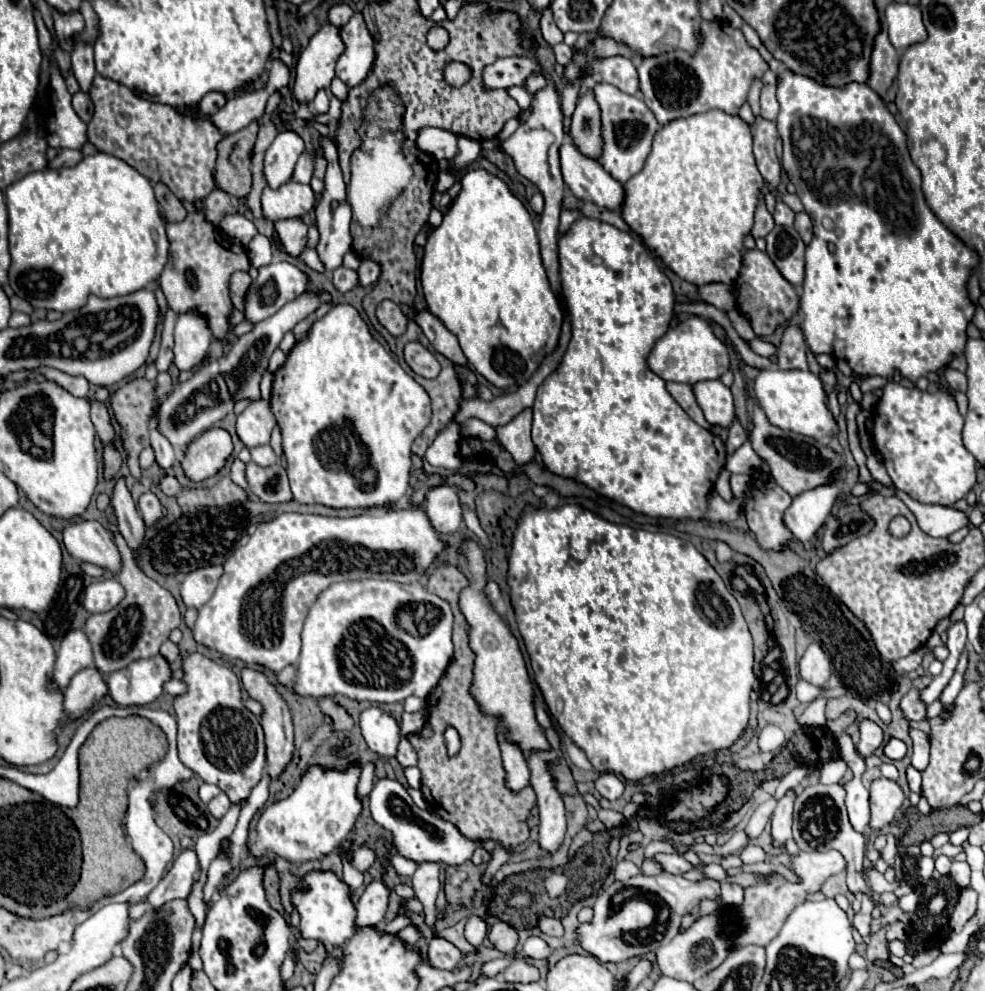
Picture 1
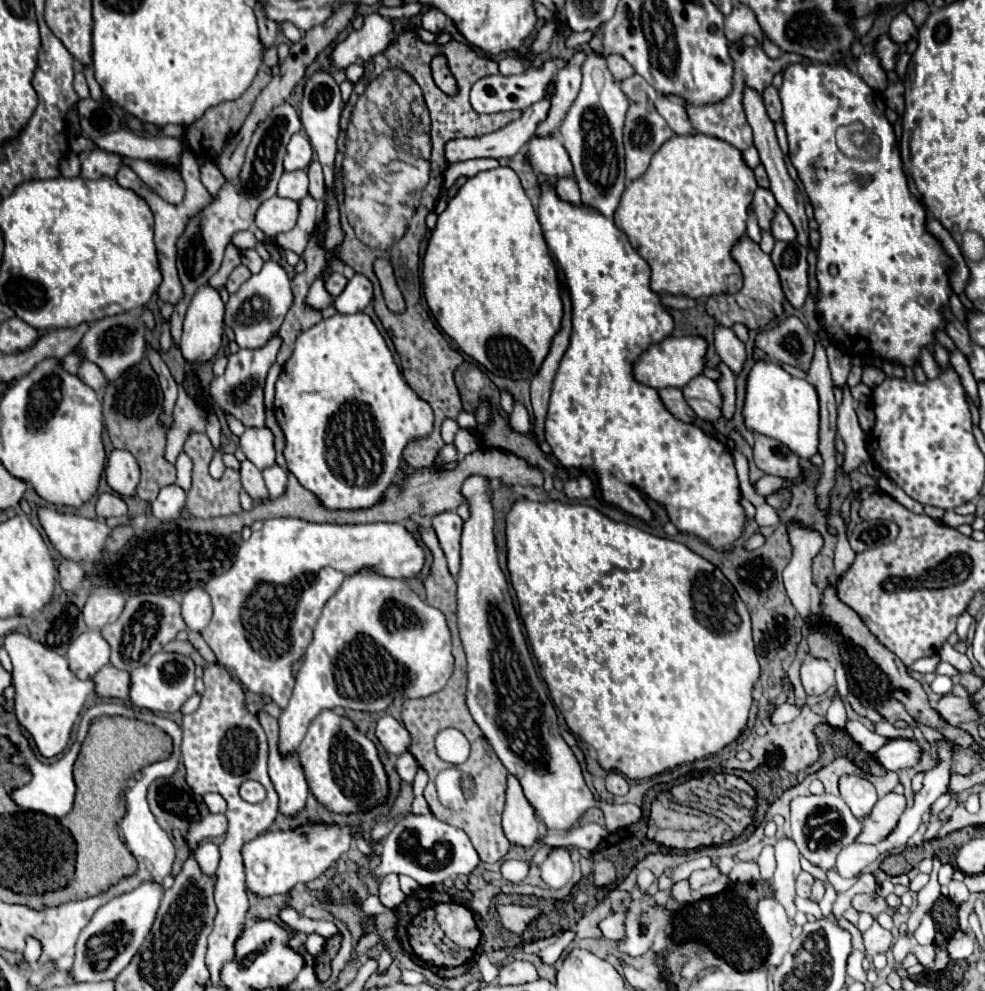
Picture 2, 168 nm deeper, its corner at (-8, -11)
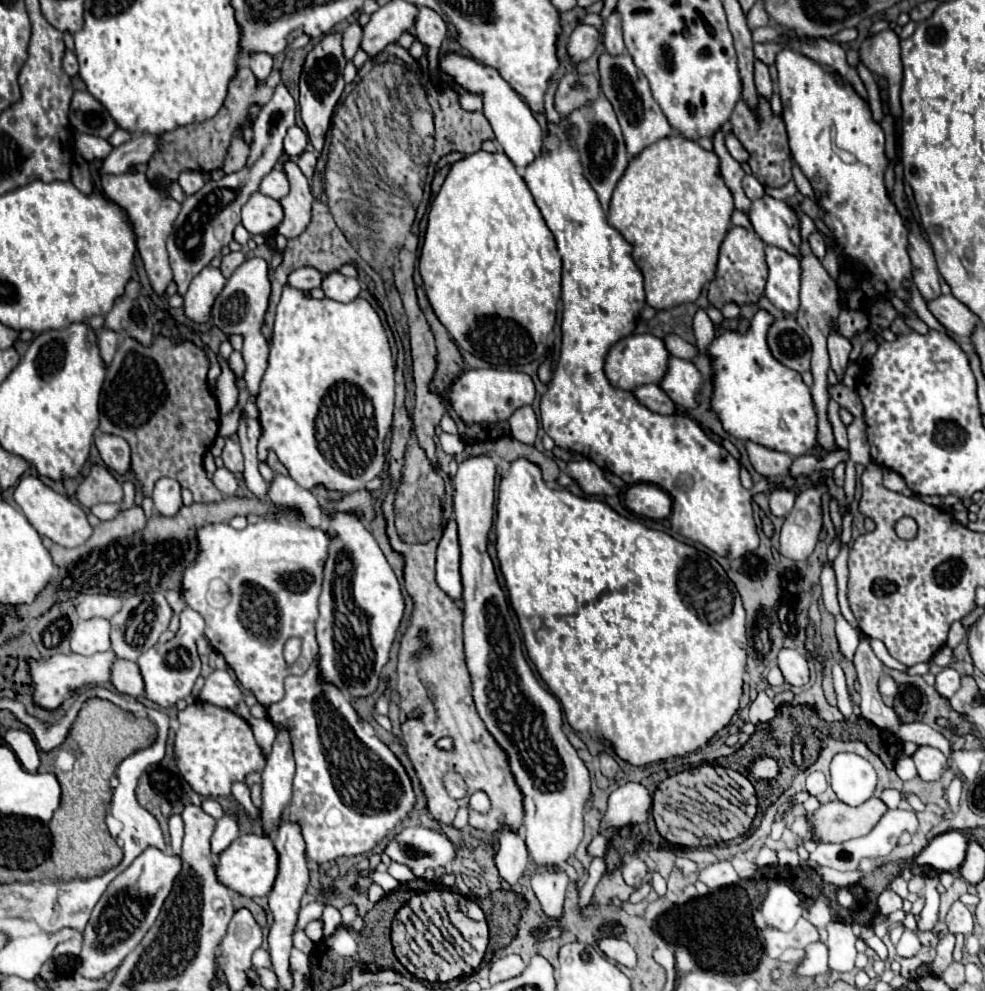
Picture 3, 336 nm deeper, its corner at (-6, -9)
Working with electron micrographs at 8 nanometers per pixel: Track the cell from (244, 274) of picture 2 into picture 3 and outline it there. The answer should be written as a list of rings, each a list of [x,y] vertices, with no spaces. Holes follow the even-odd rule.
[[[238,251],[238,253],[230,253],[230,255],[222,257],[222,265],[220,265],[222,275],[224,275],[226,279],[230,279],[230,275],[232,275],[244,261],[246,261],[246,255],[244,255],[242,251]]]

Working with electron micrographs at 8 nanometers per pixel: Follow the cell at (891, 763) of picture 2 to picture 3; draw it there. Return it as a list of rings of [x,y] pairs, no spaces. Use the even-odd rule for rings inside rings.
[[[920,745],[914,755],[912,755],[912,761],[916,763],[916,769],[918,769],[918,775],[924,779],[924,781],[936,781],[940,779],[942,771],[946,769],[946,755],[930,745]]]

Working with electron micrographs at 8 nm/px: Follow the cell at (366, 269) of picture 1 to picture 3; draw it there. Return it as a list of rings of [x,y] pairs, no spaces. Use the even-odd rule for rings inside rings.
[[[334,271],[326,275],[326,281],[322,283],[322,291],[326,293],[328,299],[340,301],[340,303],[350,303],[360,295],[360,283],[358,279],[344,277],[342,273]]]

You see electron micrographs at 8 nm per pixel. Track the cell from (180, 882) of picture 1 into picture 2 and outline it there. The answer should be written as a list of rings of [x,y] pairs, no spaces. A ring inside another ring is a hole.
[[[204,843],[198,851],[196,851],[196,861],[202,867],[202,871],[206,873],[214,873],[218,863],[220,863],[220,851],[216,843]]]

